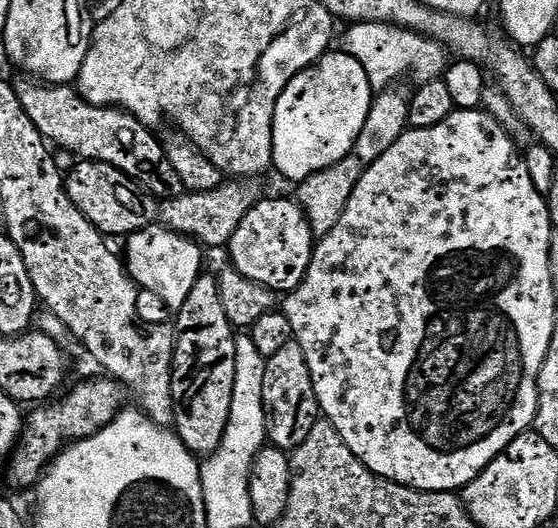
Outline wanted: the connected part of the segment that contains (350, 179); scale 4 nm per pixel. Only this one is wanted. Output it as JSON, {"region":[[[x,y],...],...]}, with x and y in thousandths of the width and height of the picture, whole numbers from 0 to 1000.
{"region":[[[681,174],[665,193],[651,241],[654,271],[661,278],[661,286],[654,286],[654,271],[640,271],[629,280],[625,294],[618,294],[618,301],[611,301],[597,316],[590,316],[582,324],[568,324],[554,339],[534,345],[532,386],[543,405],[550,409],[557,439],[566,451],[597,438],[597,430],[608,420],[625,384],[625,369],[633,369],[633,354],[640,354],[651,326],[665,314],[665,307],[683,301],[683,294],[690,294],[690,286],[697,286],[697,278],[704,278],[704,271],[711,271],[715,258],[731,242],[731,186],[708,174]]]}

